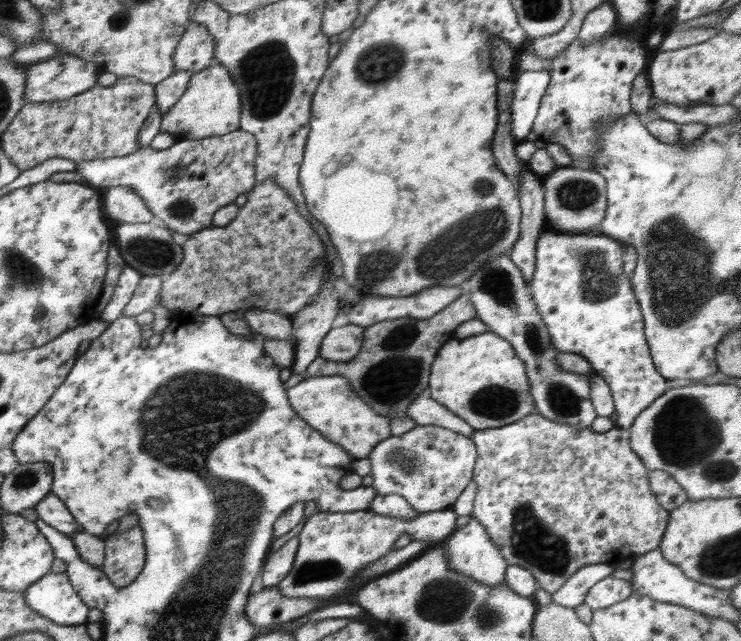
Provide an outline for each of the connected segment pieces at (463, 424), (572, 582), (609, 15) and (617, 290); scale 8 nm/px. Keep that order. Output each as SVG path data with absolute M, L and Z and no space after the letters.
M424 389L420 396L408 405L407 415L417 425L438 425L470 438L475 431L475 428L463 418L456 416L445 406L432 400L427 389Z
M608 563L584 566L572 574L571 578L568 578L568 581L551 596L552 603L576 608L584 602L592 586L595 586L600 580L610 577L615 569L615 566Z
M606 1L586 15L578 34L578 39L584 46L598 43L604 36L613 31L616 24L617 14L614 11L614 6Z
M546 226L538 236L535 252L535 269L531 276L528 286L531 295L536 303L537 311L542 315L542 320L547 326L552 344L557 352L560 353L576 353L584 355L584 358L591 362L592 368L596 373L601 374L604 380L610 386L612 398L615 404L616 421L615 426L622 429L629 429L634 419L647 407L652 404L661 394L666 392L666 379L658 374L654 366L648 341L644 332L643 316L639 302L636 300L633 288L631 287L631 277L624 274L624 245L620 241L615 241L608 236L600 234L573 234L572 232L558 232Z

